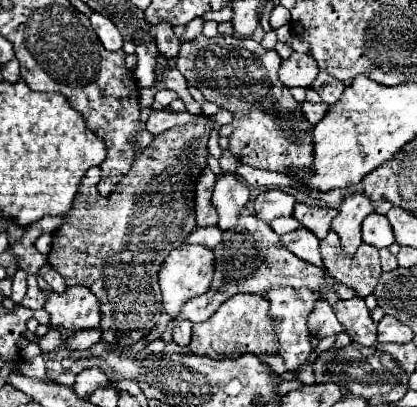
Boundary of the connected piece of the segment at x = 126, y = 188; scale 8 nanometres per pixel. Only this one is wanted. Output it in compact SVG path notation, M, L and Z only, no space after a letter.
M198 115L194 123L174 127L156 135L148 149L136 149L138 157L134 165L106 197L102 197L97 191L101 177L100 167L91 167L80 181L72 209L64 215L62 225L52 233L52 251L48 255L48 263L66 279L68 285L84 285L98 297L102 313L98 325L98 329L102 331L100 341L108 343L114 349L124 349L140 341L164 315L158 269L162 267L170 251L184 245L186 237L196 229L196 181L208 163L208 139L212 129L214 125Z

